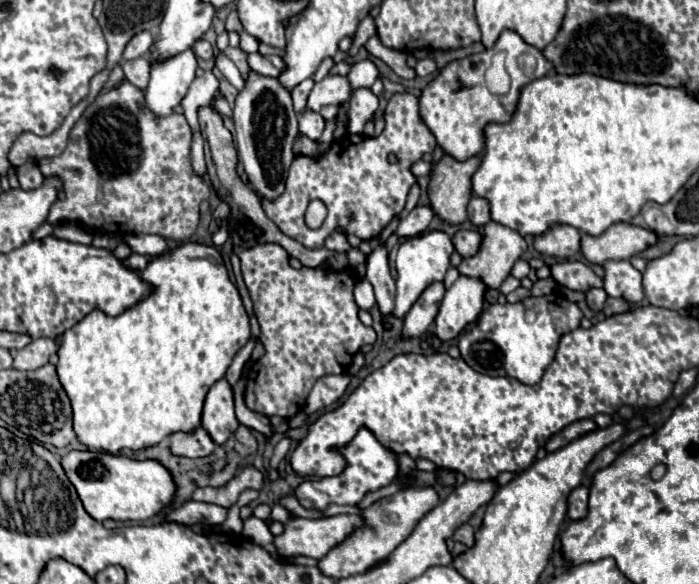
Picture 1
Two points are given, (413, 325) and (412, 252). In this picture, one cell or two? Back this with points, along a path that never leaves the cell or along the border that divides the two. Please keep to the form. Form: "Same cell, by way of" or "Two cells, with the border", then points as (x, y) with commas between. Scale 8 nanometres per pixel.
Two cells, with the border (403, 319), (410, 311), (410, 308), (416, 303), (416, 300), (419, 300), (420, 294), (430, 284), (443, 281)

